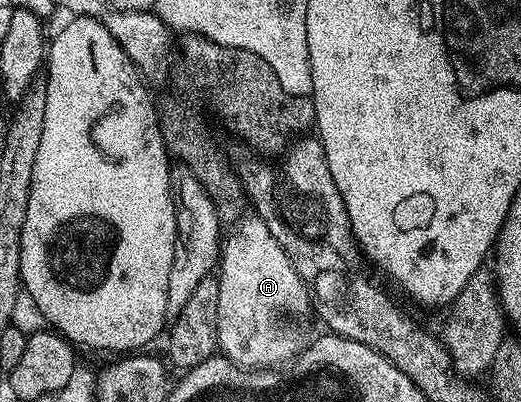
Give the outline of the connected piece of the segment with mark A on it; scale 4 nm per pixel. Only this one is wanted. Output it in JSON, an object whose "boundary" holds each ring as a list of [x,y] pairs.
{"boundary":[[[259,216],[243,217],[231,234],[221,241],[217,262],[219,294],[217,295],[217,349],[227,360],[248,371],[262,371],[286,366],[302,354],[309,344],[313,310],[306,283],[294,270],[289,255],[269,233]]]}

